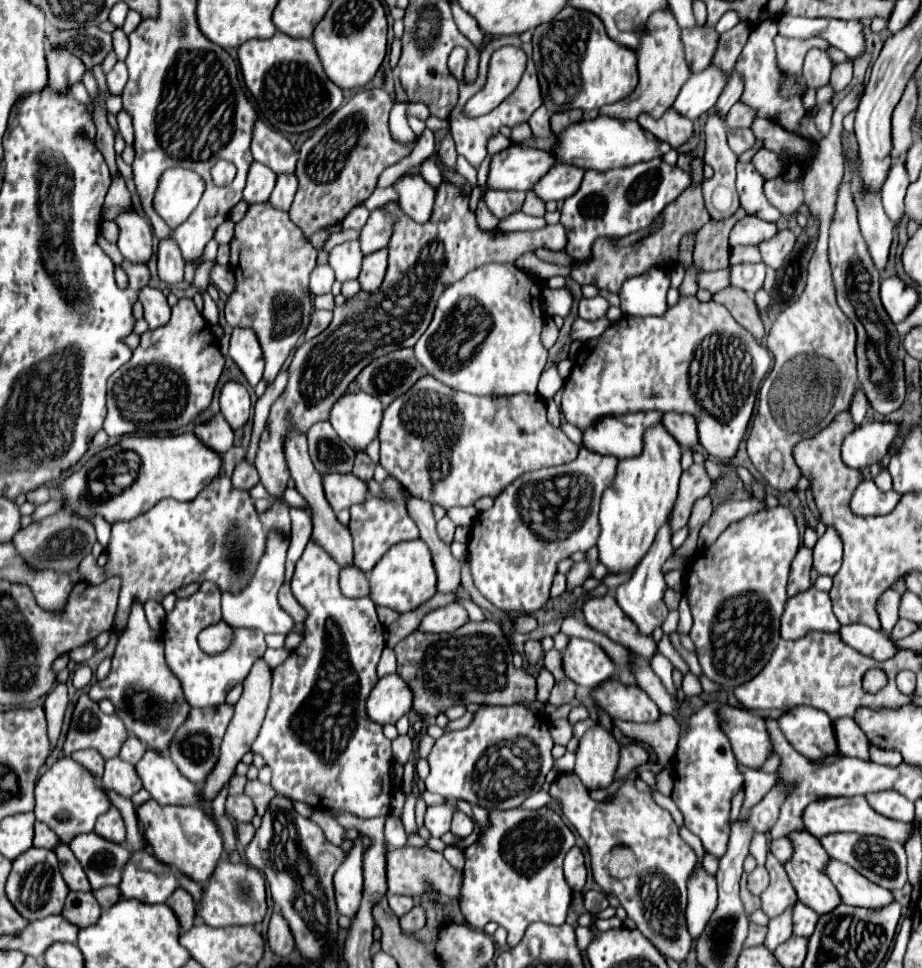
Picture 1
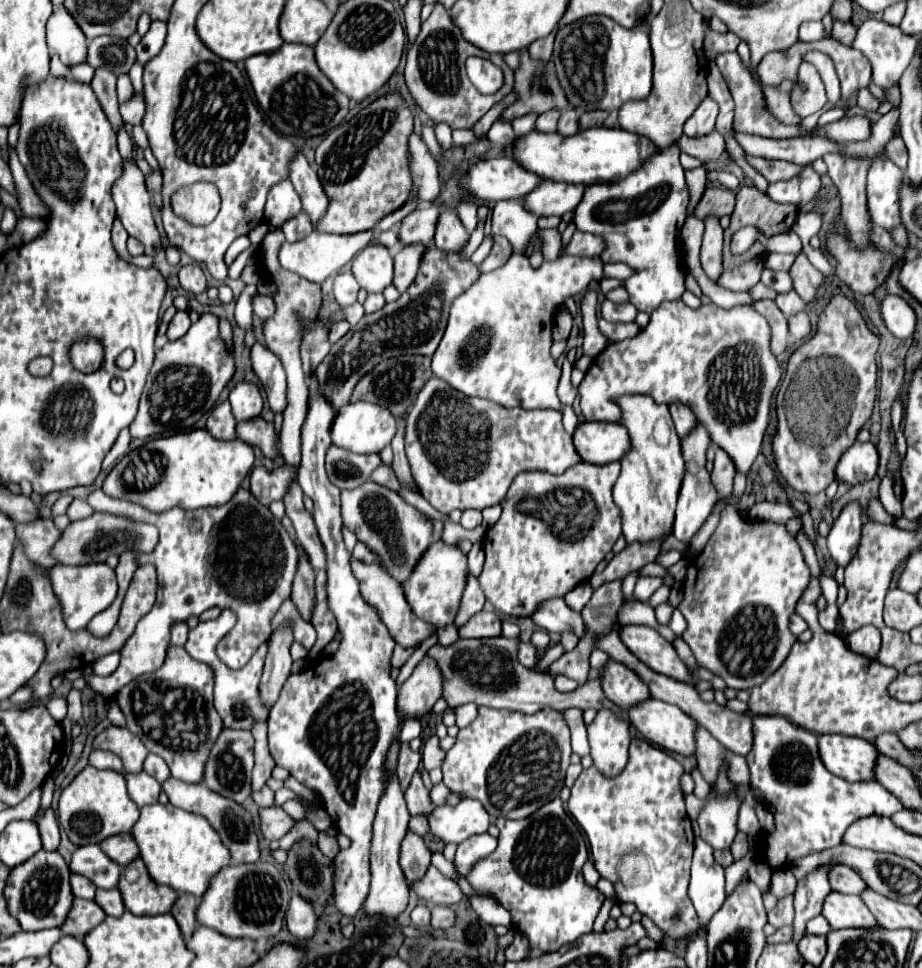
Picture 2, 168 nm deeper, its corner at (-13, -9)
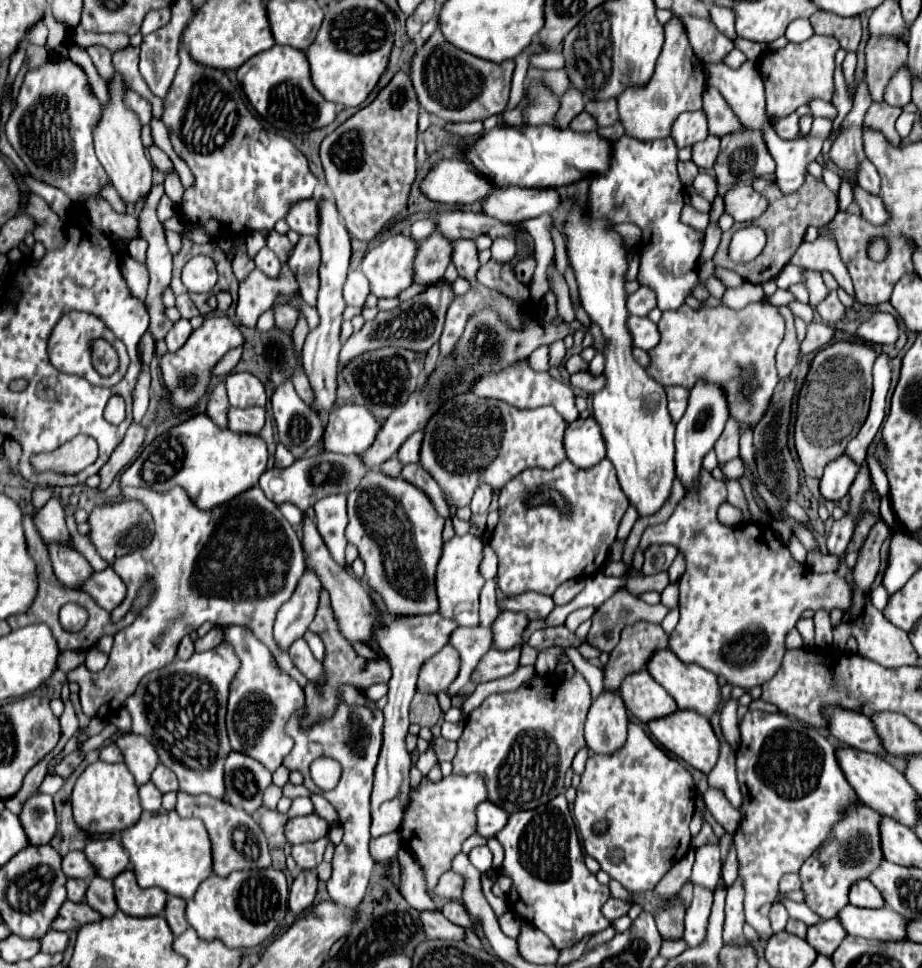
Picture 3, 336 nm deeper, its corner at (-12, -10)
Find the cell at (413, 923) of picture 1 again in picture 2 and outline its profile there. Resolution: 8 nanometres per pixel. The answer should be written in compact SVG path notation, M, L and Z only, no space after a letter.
M437 905L431 909L431 915L433 915L433 919L431 919L433 929L447 929L447 927L455 925L455 909L451 909L451 907Z

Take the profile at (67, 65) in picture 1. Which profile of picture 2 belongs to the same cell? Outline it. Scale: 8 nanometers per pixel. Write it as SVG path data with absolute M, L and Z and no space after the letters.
M61 5L47 23L47 45L51 51L59 53L65 65L83 63L87 57L87 39L77 27L77 21Z

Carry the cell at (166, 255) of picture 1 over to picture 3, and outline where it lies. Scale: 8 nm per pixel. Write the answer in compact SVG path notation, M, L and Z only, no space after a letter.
M196 256L182 270L182 284L188 288L188 292L210 292L216 278L216 266L210 256Z

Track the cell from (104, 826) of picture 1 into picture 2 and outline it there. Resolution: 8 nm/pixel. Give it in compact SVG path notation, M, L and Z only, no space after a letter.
M125 833L125 835L113 835L113 837L105 839L105 843L99 843L99 847L119 867L129 865L139 855L139 847L137 847L135 839L129 833Z

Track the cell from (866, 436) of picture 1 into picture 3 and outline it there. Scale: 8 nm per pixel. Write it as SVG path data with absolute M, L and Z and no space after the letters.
M842 454L836 460L832 460L828 464L828 468L824 468L824 476L820 480L820 492L826 500L840 500L848 494L854 478L860 472L860 464L854 462L850 456Z

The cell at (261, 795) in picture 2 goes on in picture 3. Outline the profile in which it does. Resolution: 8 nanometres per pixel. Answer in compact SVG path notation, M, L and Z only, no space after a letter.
M270 784L270 786L266 788L266 792L264 792L262 802L264 802L264 806L266 806L266 808L276 810L276 804L278 804L278 800L280 800L280 798L282 798L282 788L278 788L276 784Z

